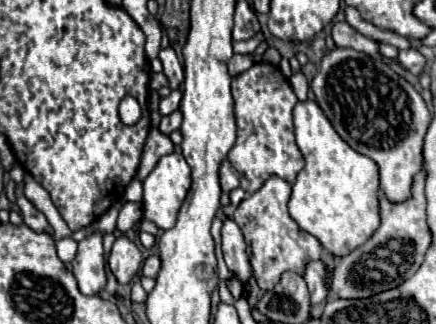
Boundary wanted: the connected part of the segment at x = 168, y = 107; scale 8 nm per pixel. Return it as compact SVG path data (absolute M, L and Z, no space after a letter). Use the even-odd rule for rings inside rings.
M174 90L170 96L160 99L159 102L159 113L162 116L171 114L173 111L178 109L178 104L180 104L180 90Z

